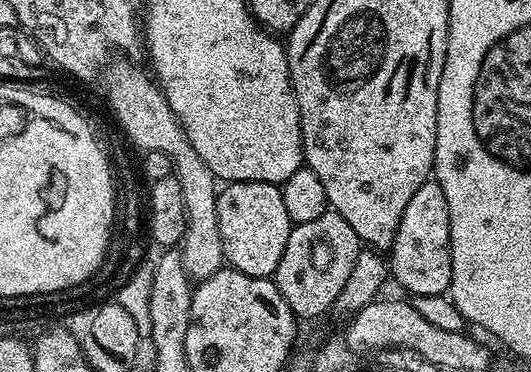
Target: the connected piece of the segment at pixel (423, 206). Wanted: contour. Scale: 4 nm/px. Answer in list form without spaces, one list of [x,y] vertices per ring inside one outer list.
[[[436,179],[423,182],[423,186],[415,190],[411,202],[407,202],[387,263],[389,276],[397,279],[398,286],[406,288],[410,297],[444,297],[448,293],[451,282],[451,218],[443,186],[439,186]]]

